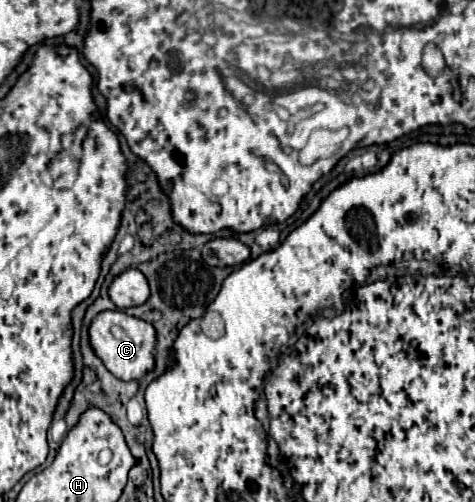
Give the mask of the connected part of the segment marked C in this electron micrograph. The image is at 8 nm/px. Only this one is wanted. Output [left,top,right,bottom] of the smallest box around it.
[88,309,156,381]

